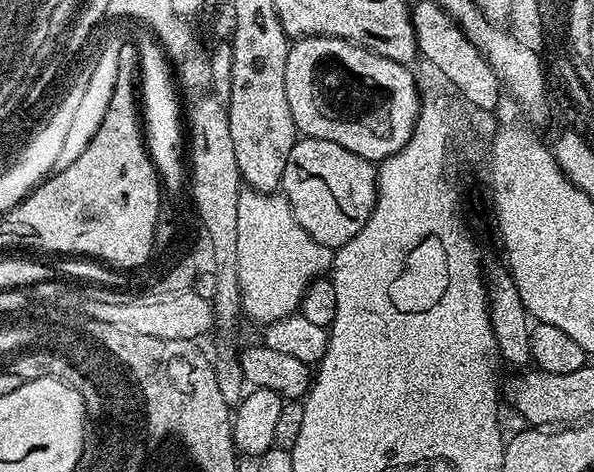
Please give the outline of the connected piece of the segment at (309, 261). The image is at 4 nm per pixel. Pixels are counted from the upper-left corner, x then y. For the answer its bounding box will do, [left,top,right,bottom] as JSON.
[236,189,332,324]

